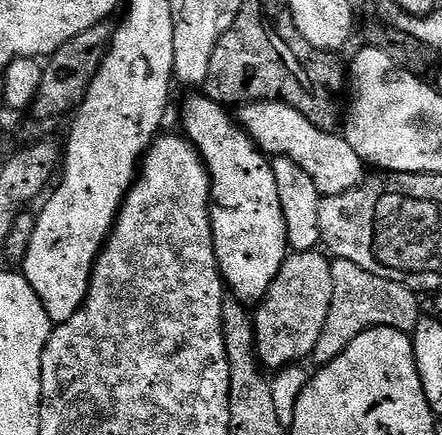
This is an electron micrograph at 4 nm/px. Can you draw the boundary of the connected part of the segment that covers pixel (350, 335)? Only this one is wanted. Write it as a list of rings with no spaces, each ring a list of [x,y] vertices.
[[[336,260],[336,298],[330,302],[330,314],[326,318],[326,326],[322,334],[318,334],[318,342],[314,346],[311,359],[323,366],[334,362],[358,334],[371,328],[393,328],[399,332],[411,333],[422,318],[420,312],[421,297],[405,284],[390,282],[386,278],[378,278],[378,274],[370,274],[370,270],[362,270],[362,266],[354,266],[354,262]]]

